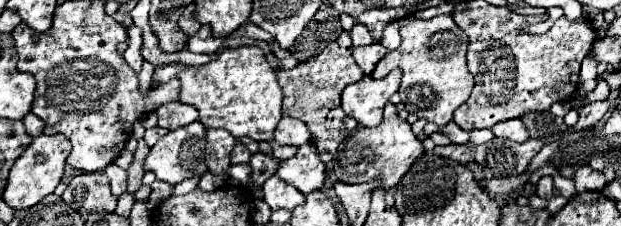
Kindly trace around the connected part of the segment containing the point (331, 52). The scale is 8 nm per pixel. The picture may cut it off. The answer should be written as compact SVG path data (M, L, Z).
M343 31L335 41L331 41L321 53L301 61L295 69L279 69L277 81L283 91L283 115L301 119L307 123L311 131L311 143L317 147L321 161L331 161L335 151L339 149L341 141L347 139L353 129L357 127L357 121L343 113L339 107L341 91L359 81L363 77L361 67L351 57L353 45L347 31Z

